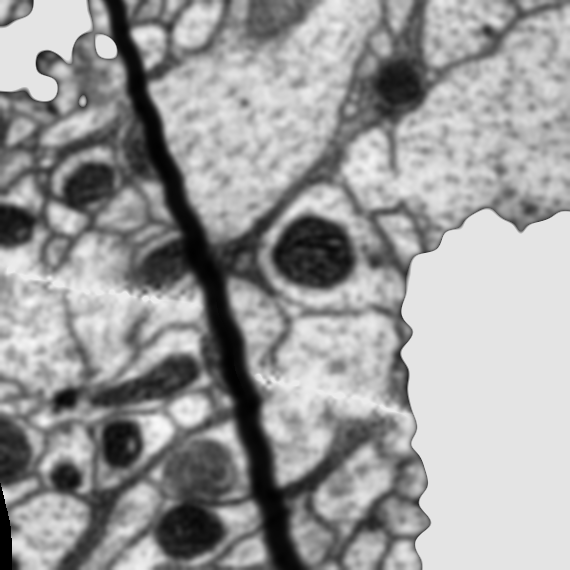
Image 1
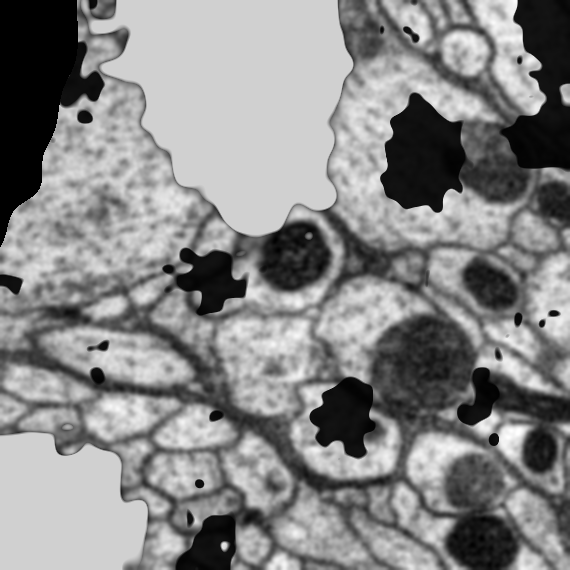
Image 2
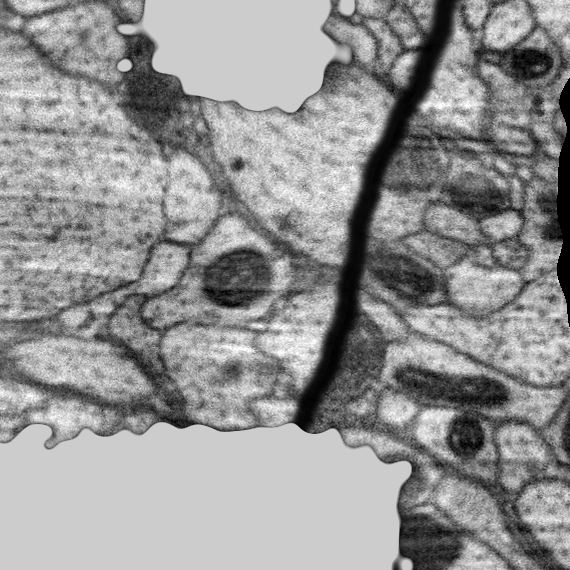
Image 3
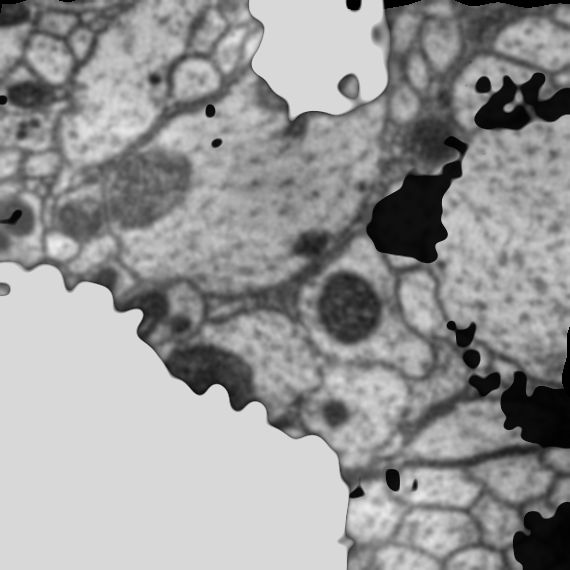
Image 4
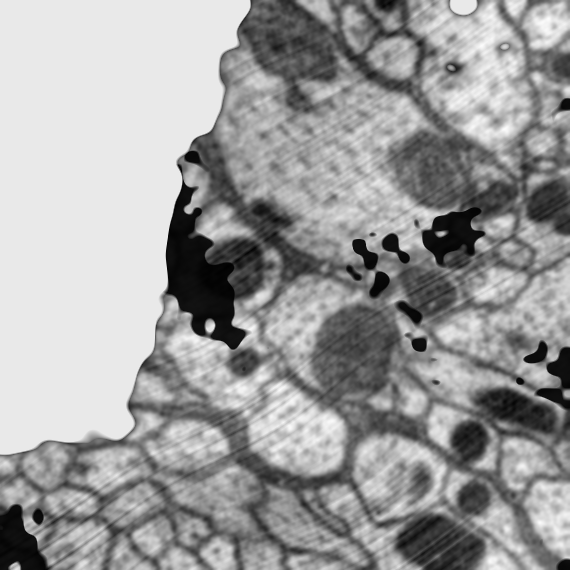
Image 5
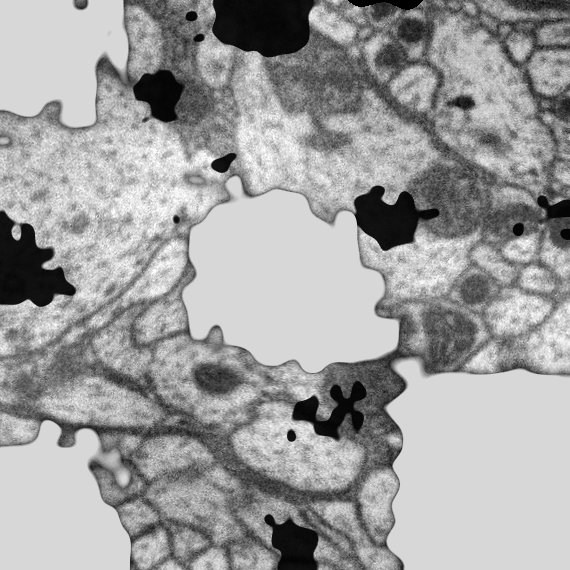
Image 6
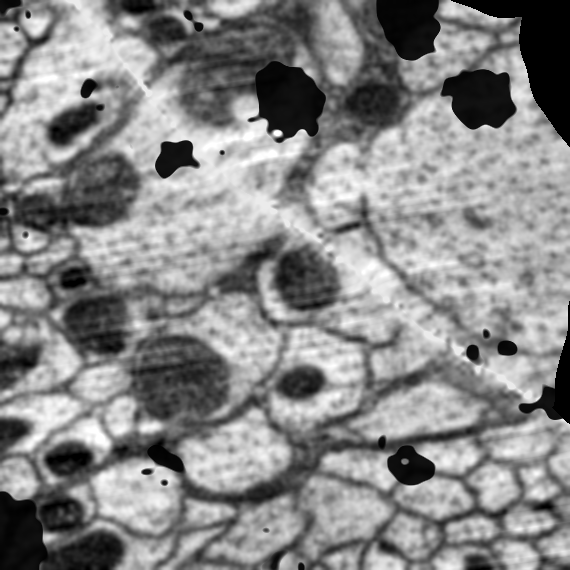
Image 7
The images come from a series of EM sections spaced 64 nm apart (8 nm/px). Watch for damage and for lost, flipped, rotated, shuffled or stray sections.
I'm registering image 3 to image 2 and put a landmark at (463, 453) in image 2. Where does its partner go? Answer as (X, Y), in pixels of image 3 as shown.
(381, 450)

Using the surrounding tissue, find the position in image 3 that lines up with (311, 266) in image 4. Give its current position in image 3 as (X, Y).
(282, 243)

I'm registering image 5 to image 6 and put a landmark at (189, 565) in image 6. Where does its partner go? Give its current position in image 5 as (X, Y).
(191, 549)

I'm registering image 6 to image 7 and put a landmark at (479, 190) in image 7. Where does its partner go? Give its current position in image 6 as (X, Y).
(77, 188)

